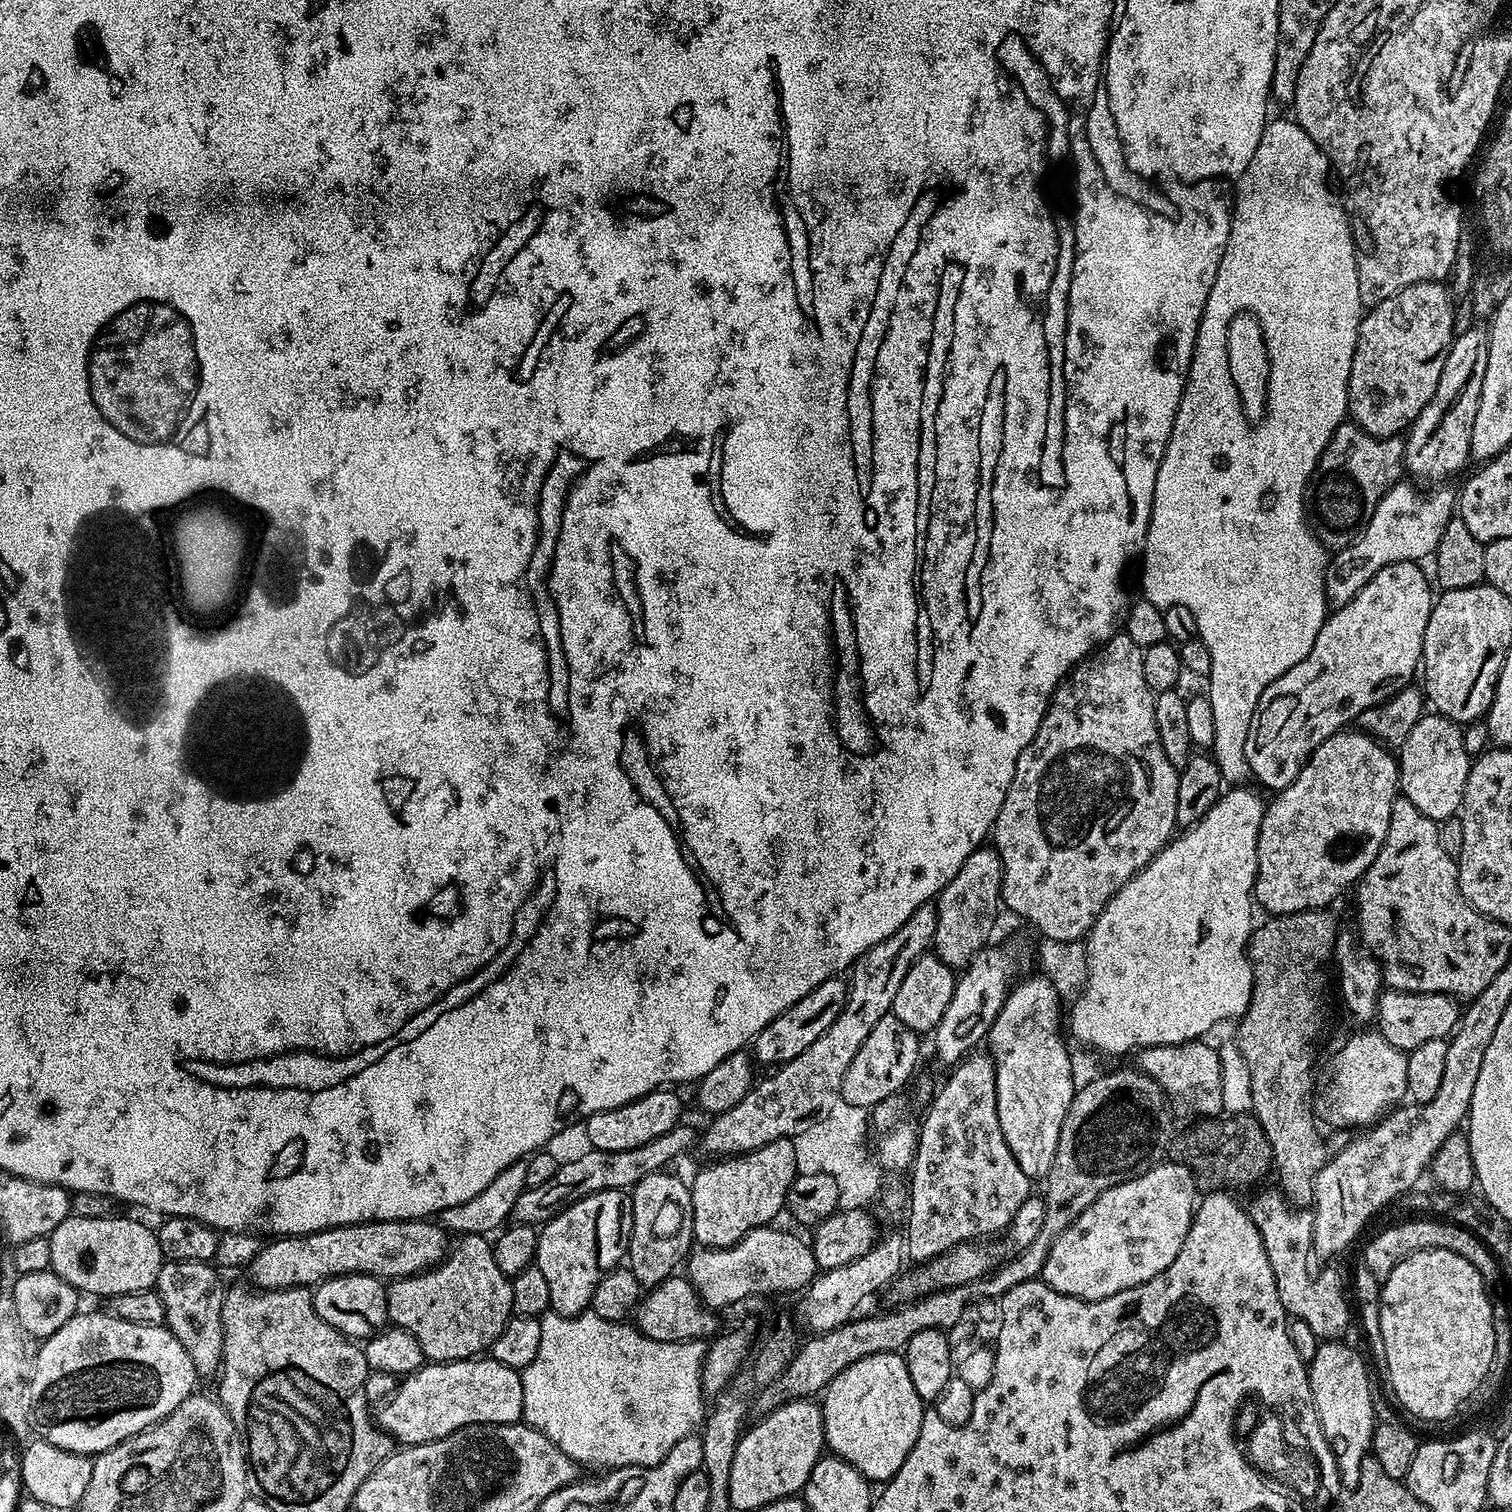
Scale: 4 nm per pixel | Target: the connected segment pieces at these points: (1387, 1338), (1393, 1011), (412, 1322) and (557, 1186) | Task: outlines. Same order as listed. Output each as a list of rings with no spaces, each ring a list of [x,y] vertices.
[[[1427,1248],[1402,1258],[1379,1285],[1378,1322],[1382,1322],[1382,1343],[1386,1345],[1382,1368],[1388,1371],[1395,1403],[1400,1403],[1410,1415],[1420,1420],[1448,1420],[1471,1401],[1482,1378],[1486,1378],[1486,1370],[1494,1362],[1494,1300],[1487,1292],[1490,1288],[1482,1274],[1466,1258],[1445,1248]]]
[[[1384,990],[1376,1007],[1375,1027],[1394,1046],[1404,1053],[1413,1052],[1425,1042],[1448,1038],[1460,1023],[1462,1008],[1456,997],[1441,992],[1398,992]]]
[[[488,1236],[459,1237],[436,1267],[419,1272],[417,1276],[403,1276],[401,1280],[393,1280],[387,1285],[387,1290],[389,1321],[395,1327],[414,1334],[425,1357],[432,1362],[470,1360],[487,1353],[498,1334],[502,1334],[506,1322],[514,1315],[512,1281],[509,1276],[502,1274],[502,1270],[498,1270]]]
[[[681,1122],[674,1126],[674,1130],[666,1130],[662,1138],[654,1138],[642,1146],[634,1146],[634,1150],[587,1150],[588,1152],[574,1157],[573,1160],[564,1160],[554,1176],[540,1186],[527,1187],[522,1194],[518,1194],[518,1202],[514,1202],[511,1219],[517,1224],[549,1224],[559,1212],[590,1194],[598,1194],[602,1190],[623,1192],[632,1189],[638,1182],[642,1182],[642,1178],[667,1169],[671,1160],[678,1159],[695,1144],[697,1147],[698,1132],[687,1122]]]

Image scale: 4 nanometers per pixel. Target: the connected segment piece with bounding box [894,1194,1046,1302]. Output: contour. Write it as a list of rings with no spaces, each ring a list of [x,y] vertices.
[[[1029,1195],[1026,1202],[1022,1202],[1022,1206],[1018,1206],[1018,1214],[1012,1219],[1011,1224],[1006,1229],[1005,1238],[1001,1244],[992,1244],[996,1242],[969,1242],[959,1244],[957,1248],[953,1248],[951,1252],[945,1252],[944,1255],[936,1257],[934,1260],[921,1263],[917,1272],[901,1275],[895,1281],[897,1301],[915,1302],[922,1296],[929,1296],[932,1292],[941,1292],[943,1288],[957,1288],[963,1284],[969,1284],[975,1280],[981,1280],[988,1273],[1000,1267],[1021,1248],[1030,1246],[1030,1242],[1034,1242],[1034,1238],[1038,1238],[1038,1234],[1044,1228],[1046,1222],[1046,1206],[1043,1199],[1039,1195]]]

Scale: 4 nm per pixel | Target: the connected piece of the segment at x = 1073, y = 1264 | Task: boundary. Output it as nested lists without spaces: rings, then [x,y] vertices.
[[[1171,1162],[1155,1164],[1141,1176],[1130,1178],[1118,1186],[1110,1186],[1110,1190],[1086,1206],[1086,1210],[1082,1210],[1076,1221],[1057,1238],[1054,1246],[1050,1246],[1042,1273],[1044,1283],[1079,1300],[1101,1300],[1110,1298],[1110,1294],[1150,1282],[1150,1278],[1162,1274],[1162,1270],[1178,1258],[1178,1250],[1182,1250],[1182,1242],[1186,1242],[1197,1203],[1198,1189],[1190,1170]]]

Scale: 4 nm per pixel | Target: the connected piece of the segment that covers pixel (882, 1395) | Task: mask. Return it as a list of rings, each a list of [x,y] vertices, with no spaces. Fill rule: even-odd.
[[[883,1352],[882,1354],[870,1354],[839,1372],[822,1393],[822,1411],[824,1414],[824,1442],[827,1451],[833,1456],[841,1456],[846,1462],[850,1462],[850,1466],[857,1468],[869,1482],[877,1482],[876,1480],[887,1482],[892,1479],[894,1474],[898,1474],[902,1462],[906,1462],[910,1450],[914,1450],[914,1442],[918,1442],[918,1430],[922,1430],[926,1402],[918,1394],[918,1390],[914,1390],[914,1382],[910,1382],[910,1370],[906,1366],[903,1355],[900,1352]]]

